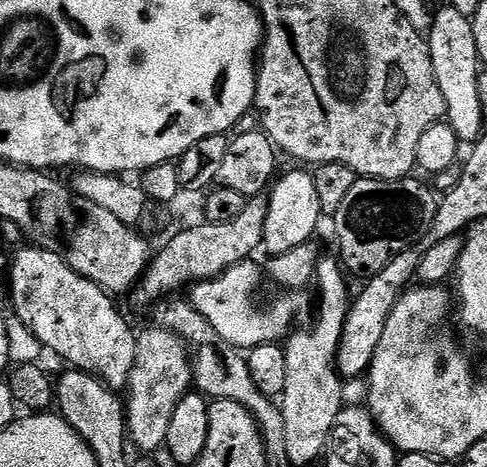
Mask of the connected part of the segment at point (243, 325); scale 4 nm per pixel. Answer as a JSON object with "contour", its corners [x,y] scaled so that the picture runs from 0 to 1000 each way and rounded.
{"contour":[[[517,555],[493,561],[464,578],[458,589],[396,612],[390,623],[398,660],[429,687],[456,728],[468,730],[495,752],[585,728],[606,698],[604,681],[616,677],[632,657],[628,627],[620,623],[579,627],[556,653],[528,657],[526,623],[536,597],[542,597],[542,580],[522,561]]]}

